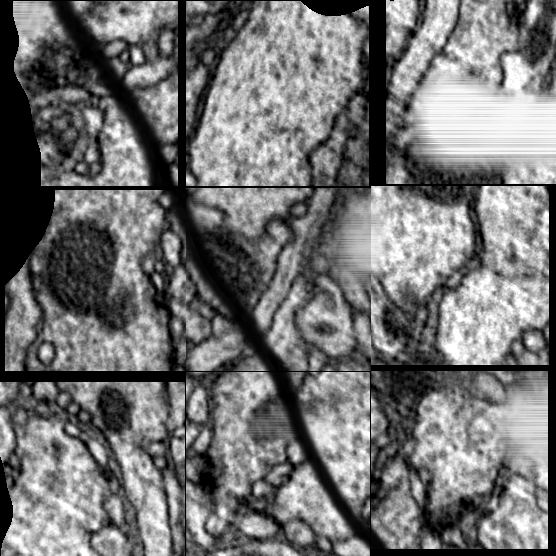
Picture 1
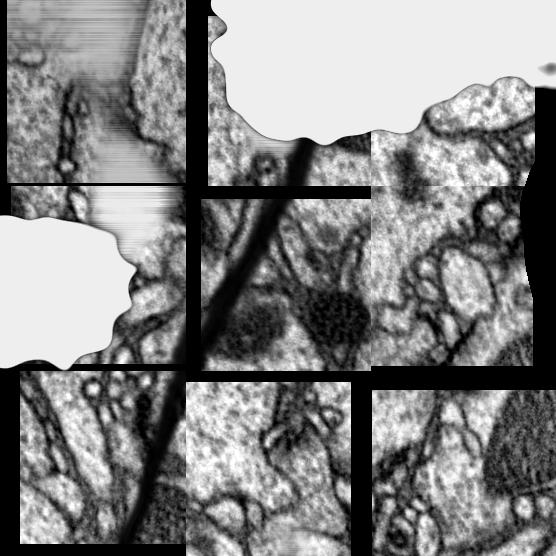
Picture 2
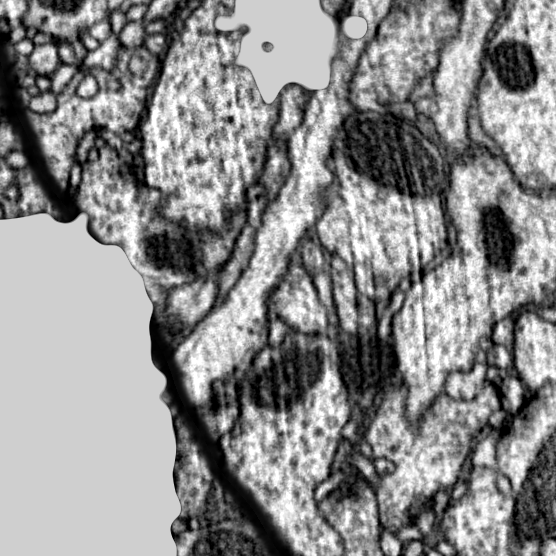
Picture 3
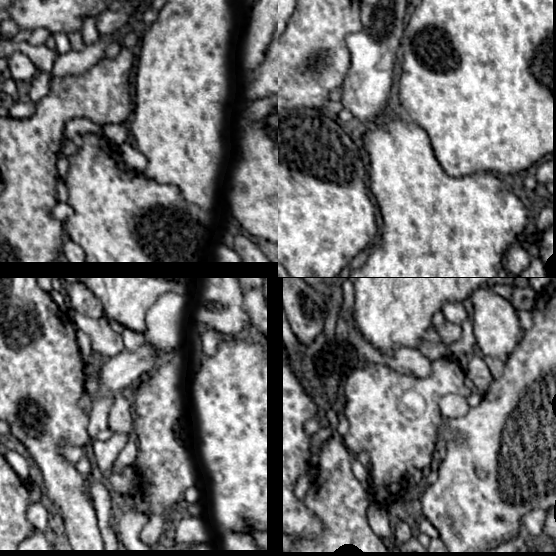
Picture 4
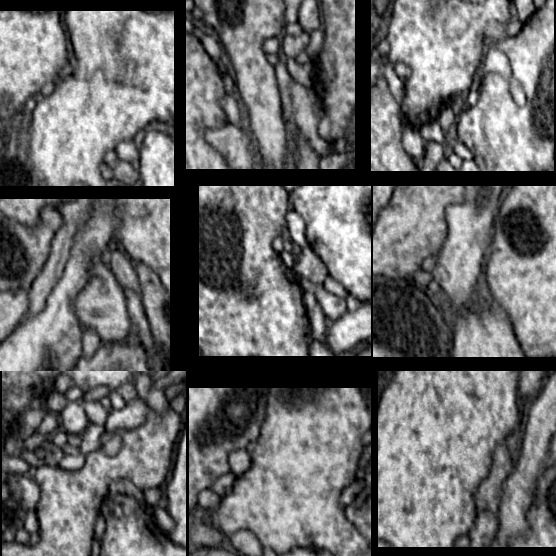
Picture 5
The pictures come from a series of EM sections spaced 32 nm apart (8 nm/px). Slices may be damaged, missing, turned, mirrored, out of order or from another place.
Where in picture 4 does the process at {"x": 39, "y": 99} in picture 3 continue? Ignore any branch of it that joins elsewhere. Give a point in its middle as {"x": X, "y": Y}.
{"x": 22, "y": 111}

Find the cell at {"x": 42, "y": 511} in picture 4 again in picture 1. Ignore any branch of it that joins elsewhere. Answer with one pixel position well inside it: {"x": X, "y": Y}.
{"x": 113, "y": 506}

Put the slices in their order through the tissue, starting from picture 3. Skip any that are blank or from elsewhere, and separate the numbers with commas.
3, 2, 5, 1, 4

